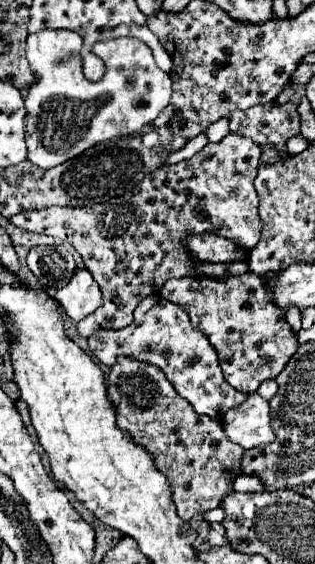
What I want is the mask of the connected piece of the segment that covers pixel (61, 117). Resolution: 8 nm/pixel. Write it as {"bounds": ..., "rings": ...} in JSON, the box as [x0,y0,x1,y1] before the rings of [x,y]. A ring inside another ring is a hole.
{"bounds":[25,29,173,169],"rings":[[[45,29],[27,37],[27,61],[37,83],[31,85],[29,95],[25,97],[25,141],[29,147],[29,161],[39,165],[41,169],[61,165],[101,141],[137,133],[143,125],[149,125],[159,117],[159,113],[169,105],[173,93],[171,77],[155,65],[149,47],[143,41],[133,37],[119,37],[93,45],[91,51],[105,63],[105,75],[97,83],[87,81],[81,73],[81,45],[81,37],[67,29]]]}

